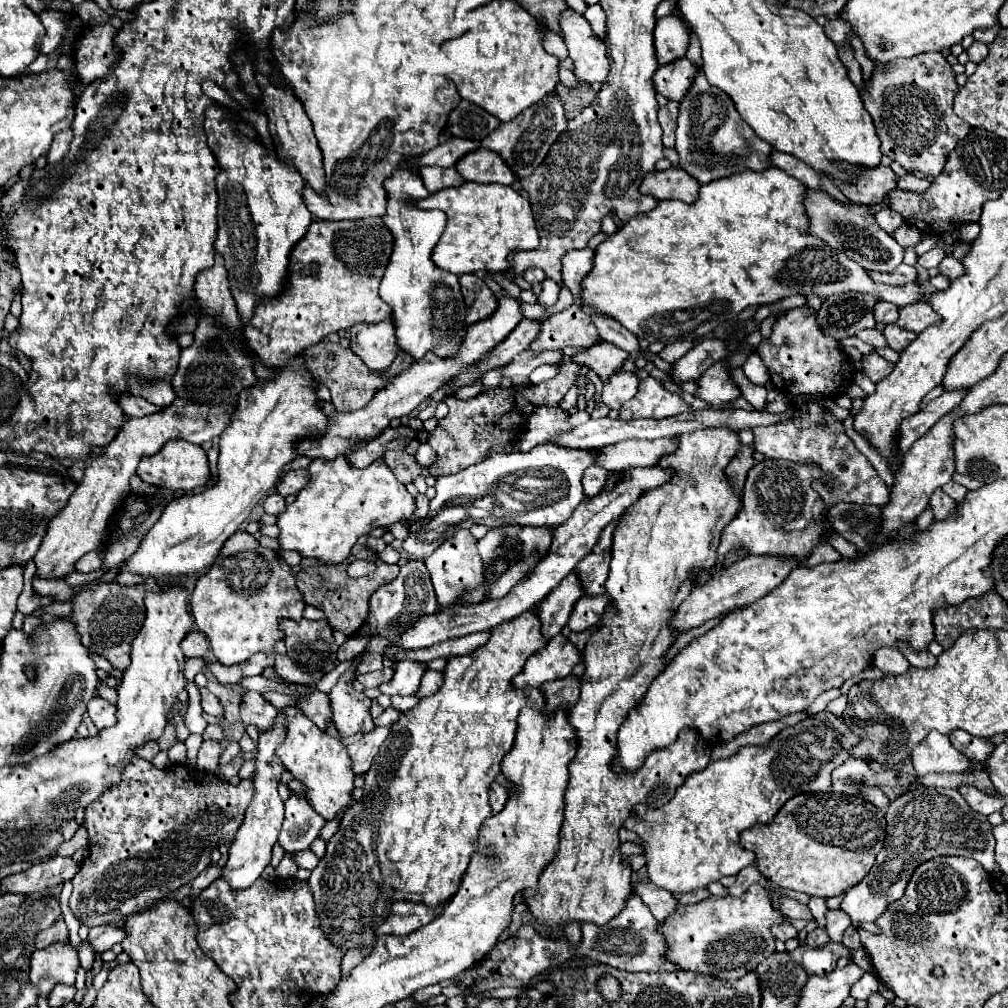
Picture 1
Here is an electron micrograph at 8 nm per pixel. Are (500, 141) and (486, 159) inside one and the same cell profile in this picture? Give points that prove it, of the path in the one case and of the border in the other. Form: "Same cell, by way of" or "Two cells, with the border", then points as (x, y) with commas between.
Two cells, with the border (482, 147), (489, 148), (489, 150), (500, 154), (520, 179)

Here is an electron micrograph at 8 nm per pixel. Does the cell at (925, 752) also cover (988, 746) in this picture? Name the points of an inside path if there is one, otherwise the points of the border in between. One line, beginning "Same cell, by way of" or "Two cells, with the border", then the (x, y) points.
Two cells, with the border (948, 735), (951, 744), (961, 754), (970, 758), (974, 765)

